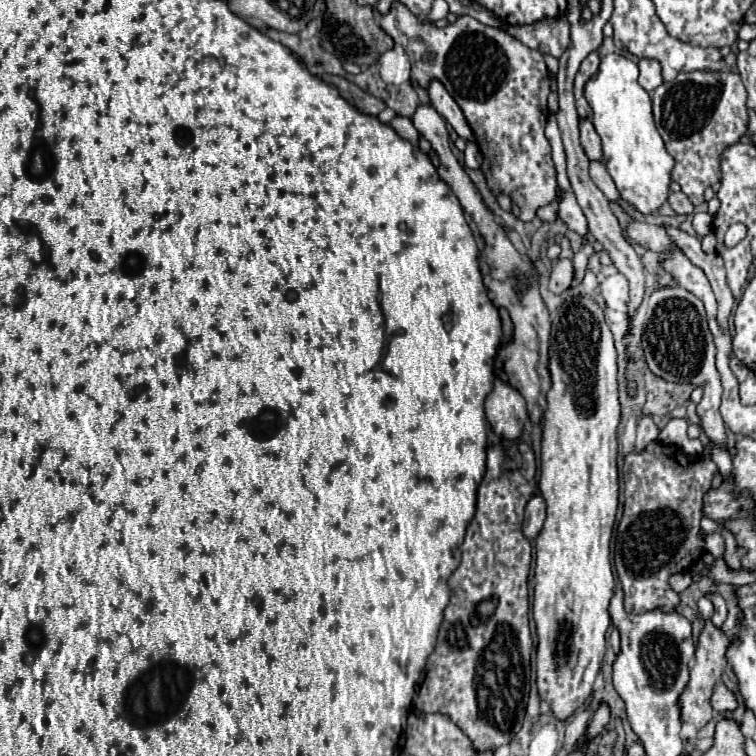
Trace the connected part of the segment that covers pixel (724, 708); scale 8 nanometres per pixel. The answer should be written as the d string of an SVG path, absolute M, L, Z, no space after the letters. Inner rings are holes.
M715 684L713 696L711 696L711 706L717 712L731 712L737 708L737 702L735 702L733 692L727 690L725 684Z

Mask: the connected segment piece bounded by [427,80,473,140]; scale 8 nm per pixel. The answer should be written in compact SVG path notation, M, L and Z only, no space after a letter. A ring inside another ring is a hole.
M431 80L429 88L429 98L431 98L431 104L433 108L455 128L455 132L465 138L465 140L471 140L473 134L465 122L465 116L461 112L461 108L457 106L457 102L451 98L451 94L445 90L445 86L439 82L439 80Z

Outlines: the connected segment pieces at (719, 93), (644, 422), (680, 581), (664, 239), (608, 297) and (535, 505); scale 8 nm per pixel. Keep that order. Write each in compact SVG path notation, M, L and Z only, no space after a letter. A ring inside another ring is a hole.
M695 70L695 72L681 72L673 82L663 82L651 94L653 98L653 116L659 134L663 136L667 152L675 158L675 166L671 170L671 178L681 186L681 192L691 200L693 206L703 204L703 192L707 186L713 186L721 180L719 158L725 148L739 142L739 138L747 132L747 92L739 78L729 70Z
M645 414L645 416L637 422L637 440L635 440L635 448L641 450L641 446L647 446L649 442L657 440L657 434L659 434L659 428L657 428L653 416Z
M671 574L669 576L669 586L675 590L675 592L683 592L685 588L689 588L691 584L691 576L689 574Z
M631 222L629 230L627 230L629 238L633 238L637 244L651 248L655 252L669 252L673 250L673 242L669 242L669 236L665 234L665 230L661 226L655 224L645 224L645 222Z
M613 274L607 276L601 284L599 284L601 296L605 298L607 306L613 310L627 310L627 302L629 302L629 284L625 282L623 274Z
M535 494L525 508L525 522L523 522L523 532L529 540L537 538L541 526L545 522L545 500L541 494Z

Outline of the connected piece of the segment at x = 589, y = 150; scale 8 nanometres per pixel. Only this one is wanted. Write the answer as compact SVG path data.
M581 120L581 144L585 148L585 154L589 160L603 160L603 152L601 152L601 140L599 134L595 132L593 124L589 120Z

